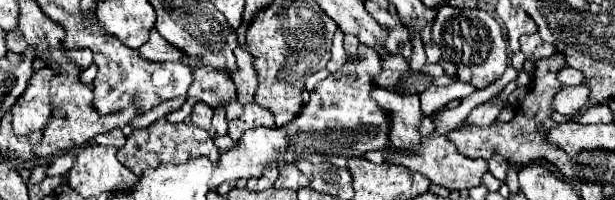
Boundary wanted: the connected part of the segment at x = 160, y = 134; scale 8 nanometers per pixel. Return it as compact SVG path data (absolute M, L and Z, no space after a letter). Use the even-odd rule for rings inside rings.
M158 119L148 127L134 129L126 139L126 145L118 151L118 159L140 177L140 171L144 171L144 167L150 167L152 163L180 163L192 155L206 155L208 159L216 159L218 153L220 151L216 149L208 131L196 127L194 123L170 123L166 119Z

